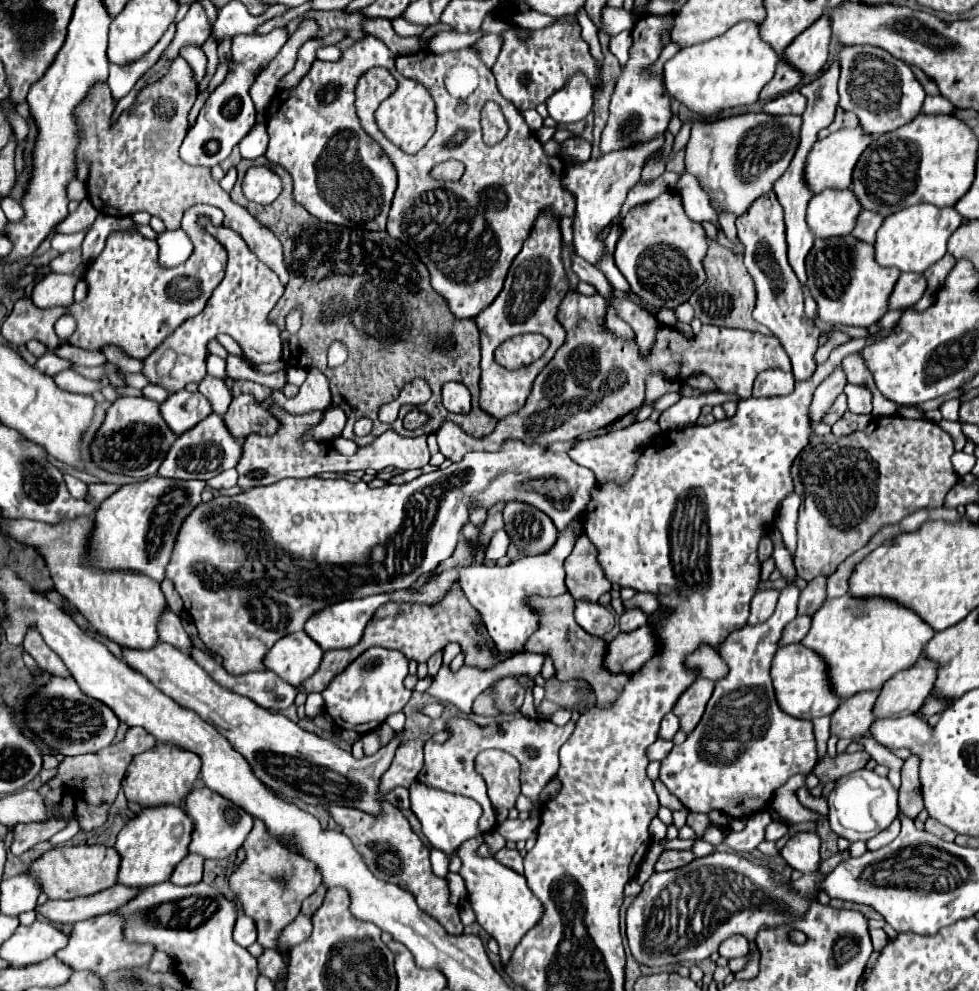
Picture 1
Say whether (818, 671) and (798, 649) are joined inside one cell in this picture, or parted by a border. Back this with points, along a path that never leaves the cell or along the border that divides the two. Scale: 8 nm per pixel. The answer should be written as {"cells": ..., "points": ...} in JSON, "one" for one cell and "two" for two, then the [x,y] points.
{"cells":"one","points":[[811,659]]}

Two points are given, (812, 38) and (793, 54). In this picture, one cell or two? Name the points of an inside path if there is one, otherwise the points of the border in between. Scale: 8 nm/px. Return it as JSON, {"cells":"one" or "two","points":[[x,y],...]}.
{"cells":"one","points":[[804,45]]}

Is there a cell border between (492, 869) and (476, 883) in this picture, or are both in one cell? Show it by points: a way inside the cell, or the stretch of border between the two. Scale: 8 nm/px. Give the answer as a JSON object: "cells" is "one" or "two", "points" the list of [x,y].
{"cells":"one","points":[[495,878]]}

